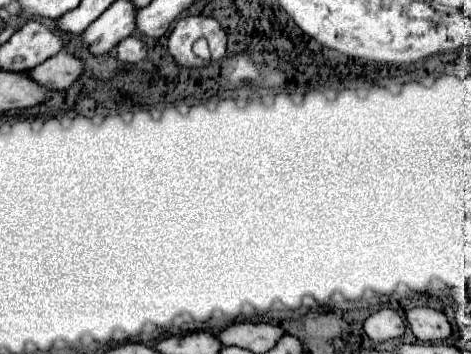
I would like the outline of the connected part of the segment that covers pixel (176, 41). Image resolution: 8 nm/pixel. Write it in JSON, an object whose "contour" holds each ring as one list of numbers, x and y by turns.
{"contour":[[188,16,178,20,176,28,168,38,168,52,174,56,174,60,180,66,186,66,186,68,206,66,206,62,192,52,192,44,198,38,208,40,212,62,218,62,226,56,226,32,220,28,220,24,214,18]]}

